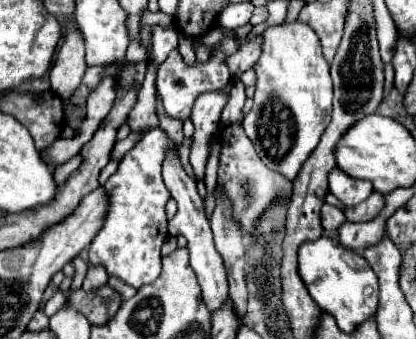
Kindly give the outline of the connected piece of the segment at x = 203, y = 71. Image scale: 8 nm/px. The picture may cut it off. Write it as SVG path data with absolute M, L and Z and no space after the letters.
M225 37L221 43L219 43L219 49L215 53L211 53L211 59L207 63L195 63L193 67L189 67L181 55L177 51L173 51L167 61L159 67L157 71L157 91L163 99L163 105L165 105L165 111L171 115L171 117L177 117L177 119L187 119L189 113L191 113L191 105L195 101L197 95L205 93L205 91L215 91L219 87L227 87L231 83L231 77L229 77L229 71L227 71L227 65L225 65L225 57L227 55L233 55L237 51L235 47L235 39L233 37Z

